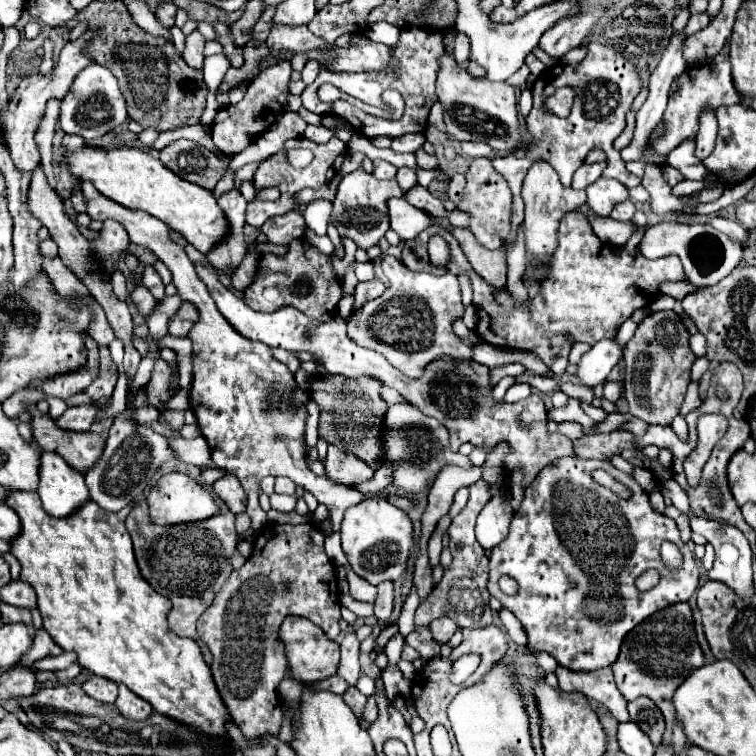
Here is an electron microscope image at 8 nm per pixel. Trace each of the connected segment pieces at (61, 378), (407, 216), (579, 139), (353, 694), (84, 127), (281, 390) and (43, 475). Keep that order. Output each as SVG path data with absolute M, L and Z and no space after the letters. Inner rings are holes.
M86 334L84 336L84 344L88 350L86 356L86 364L74 372L66 372L66 374L58 374L54 378L48 378L42 382L42 392L46 396L58 396L62 400L82 392L86 386L90 386L90 382L98 376L98 344Z
M388 198L386 206L388 206L390 228L402 240L416 238L430 224L430 216L426 212L422 212L422 210L416 210L404 198Z
M600 42L588 44L588 56L580 64L576 64L576 66L556 64L552 68L546 68L540 74L540 78L536 78L536 82L532 86L534 106L526 118L528 132L532 134L530 146L526 148L526 156L510 154L510 156L492 160L492 166L508 180L510 190L512 190L512 198L514 198L512 200L512 214L510 214L512 230L502 244L504 254L512 248L512 244L516 240L516 232L518 232L522 218L524 218L524 202L522 202L520 190L522 190L522 180L534 162L538 162L538 160L548 162L558 172L562 186L570 186L572 174L582 166L586 154L592 148L600 148L608 156L608 166L604 169L602 176L615 178L628 188L634 188L642 182L638 176L634 176L626 170L624 160L620 158L620 152L614 148L614 140L622 134L622 130L626 126L624 114L632 106L632 100L638 96L640 90L642 90L642 78L640 78L638 66L634 66L634 62L630 62L628 58L624 58L622 54L612 50L610 46L602 46ZM564 86L570 86L576 92L570 116L558 118L558 116L544 112L544 108L542 108L544 100L550 94L554 94L558 88L564 88Z
M350 686L348 690L346 690L346 694L342 694L342 698L344 698L344 702L352 708L352 712L360 718L360 724L362 724L362 728L368 728L370 726L370 722L364 722L364 704L366 704L366 696L362 696L354 686Z
M94 62L86 70L82 70L82 74L78 74L78 78L74 80L70 94L62 100L58 122L60 128L68 134L78 134L84 140L94 140L124 124L126 118L126 102L118 88L118 80L110 74L110 70Z
M84 182L82 190L88 204L88 216L92 220L118 220L126 228L134 244L146 246L150 252L158 256L158 260L166 264L166 268L172 272L172 284L176 286L176 292L182 298L182 302L190 302L196 306L198 322L188 332L194 354L190 408L194 410L198 426L210 446L212 462L240 480L248 496L246 514L252 518L252 528L260 530L266 522L266 512L262 512L259 503L260 480L264 476L288 476L306 492L314 494L316 500L328 508L332 532L338 532L344 510L362 502L364 494L356 488L338 486L328 478L314 476L314 472L306 466L306 410L296 410L290 406L290 396L296 386L290 370L272 356L270 346L242 338L242 334L238 334L226 322L226 318L218 314L218 308L214 306L214 300L210 298L204 282L198 278L194 264L190 262L182 246L174 244L168 238L166 224L154 220L150 214L126 210L124 206L118 206L108 198L100 198L92 182Z
M42 452L38 494L42 508L54 518L74 514L90 500L84 474L68 466L64 458L54 452Z

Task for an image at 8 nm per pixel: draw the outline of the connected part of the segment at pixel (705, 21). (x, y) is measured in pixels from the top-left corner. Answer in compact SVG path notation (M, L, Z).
M706 12L695 13L689 18L688 23L685 26L685 32L690 36L707 27L709 23L710 18L708 18Z

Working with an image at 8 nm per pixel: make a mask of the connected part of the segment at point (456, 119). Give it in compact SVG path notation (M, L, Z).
M452 54L440 56L440 70L436 80L436 94L442 104L446 132L458 142L484 142L498 154L510 154L518 150L522 130L518 122L518 108L514 88L506 82L490 82L486 78L474 78L466 68L458 66Z

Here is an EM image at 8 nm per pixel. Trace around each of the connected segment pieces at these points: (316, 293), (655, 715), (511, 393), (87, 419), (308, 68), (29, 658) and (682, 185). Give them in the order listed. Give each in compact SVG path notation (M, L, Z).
M300 236L288 244L288 252L284 256L268 252L260 258L260 276L244 292L244 302L258 312L276 312L288 304L306 312L306 316L324 322L336 314L336 306L342 296L344 290L332 268L332 256L322 254L306 236Z
M638 698L634 702L628 702L628 712L630 720L650 736L652 744L660 746L664 734L664 716L654 706L654 702L650 698Z
M514 384L514 386L508 388L508 392L506 392L506 396L504 396L504 402L514 404L514 402L518 402L518 400L528 398L530 394L532 394L532 390L530 390L528 384Z
M94 402L90 404L82 404L82 406L74 406L68 408L58 420L56 424L62 430L74 430L74 432L88 432L92 422L98 418L98 408Z
M310 60L310 62L304 66L304 70L302 70L302 80L304 80L306 84L312 84L312 82L316 80L318 72L320 72L320 62L318 62L318 60Z
M40 628L40 630L36 630L36 640L34 640L32 648L22 654L20 664L24 664L28 668L34 660L42 660L46 656L60 656L60 654L62 654L62 648L50 638L50 634L44 632L44 628Z
M683 180L679 182L676 186L672 188L672 193L679 197L681 195L691 195L695 192L699 192L706 187L705 181L691 181L691 180Z

